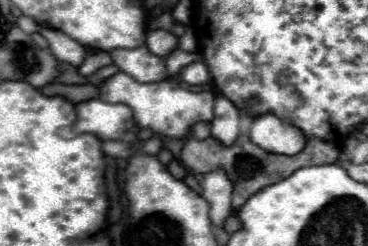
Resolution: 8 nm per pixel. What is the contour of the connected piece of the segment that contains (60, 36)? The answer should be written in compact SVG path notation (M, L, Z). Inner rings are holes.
M44 27L40 33L48 41L50 51L54 53L54 57L58 61L74 65L74 67L82 65L82 61L86 57L86 49L78 41L74 41L68 35L64 35L62 31L56 31L56 29L50 29L50 27Z

